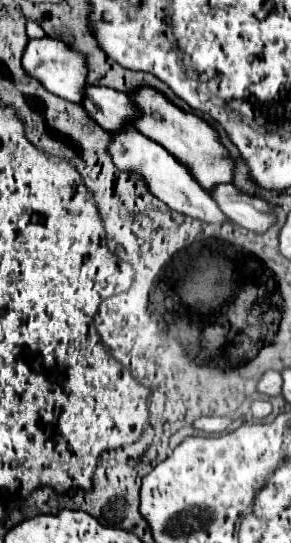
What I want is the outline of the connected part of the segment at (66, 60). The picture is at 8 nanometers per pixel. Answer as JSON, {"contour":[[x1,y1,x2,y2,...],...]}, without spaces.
{"contour":[[47,36,45,38,31,38,29,44,25,46,25,52,23,52,23,70,29,76,33,76,35,80,39,80,51,94,57,94,69,102,81,102,83,90,87,86,87,82,85,82,85,76,87,76,85,56,71,50,61,40,47,38]]}

